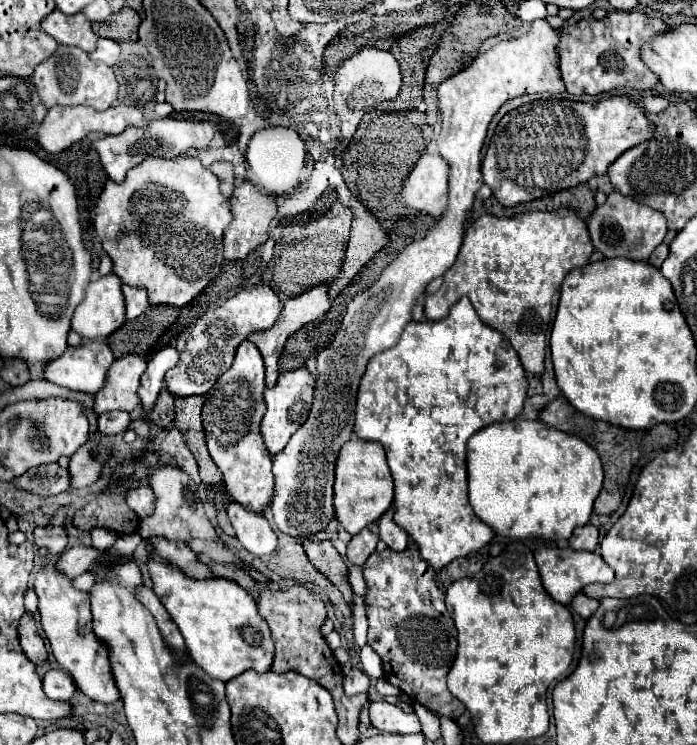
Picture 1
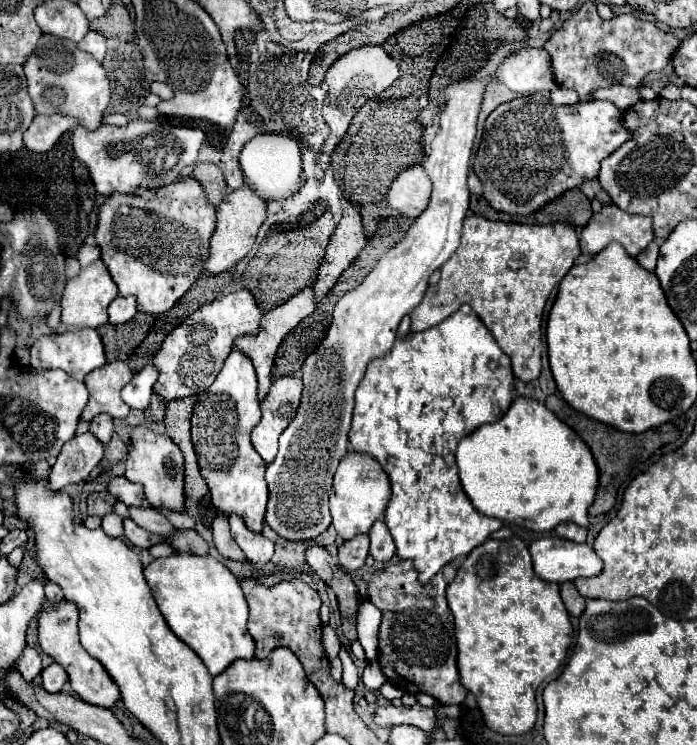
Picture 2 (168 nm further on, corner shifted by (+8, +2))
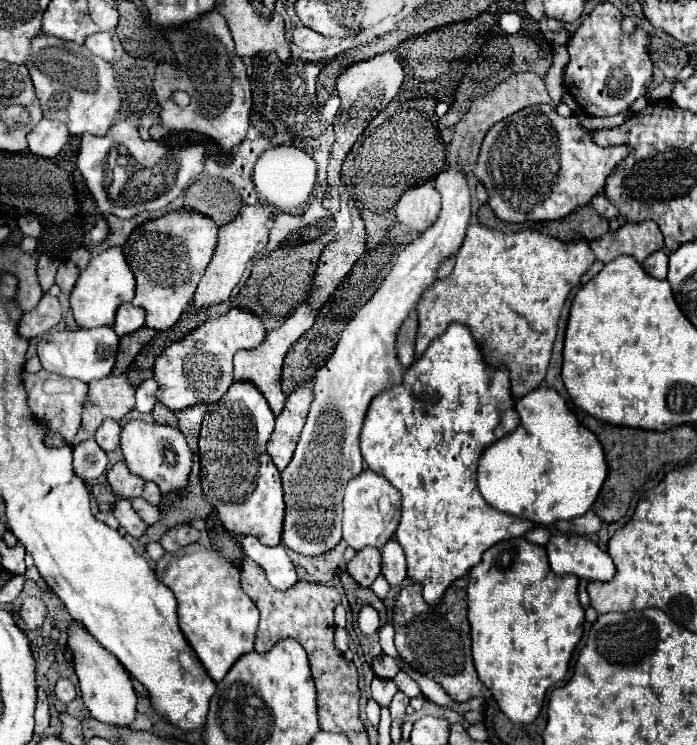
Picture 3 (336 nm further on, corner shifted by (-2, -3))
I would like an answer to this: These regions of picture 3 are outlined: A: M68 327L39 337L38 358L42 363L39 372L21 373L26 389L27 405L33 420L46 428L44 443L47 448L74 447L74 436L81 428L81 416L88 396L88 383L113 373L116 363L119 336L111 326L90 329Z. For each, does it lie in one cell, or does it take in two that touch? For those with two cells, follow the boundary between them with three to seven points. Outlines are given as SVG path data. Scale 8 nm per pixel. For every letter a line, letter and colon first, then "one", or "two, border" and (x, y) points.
A: two, border (42, 369), (68, 377), (75, 377), (87, 383)

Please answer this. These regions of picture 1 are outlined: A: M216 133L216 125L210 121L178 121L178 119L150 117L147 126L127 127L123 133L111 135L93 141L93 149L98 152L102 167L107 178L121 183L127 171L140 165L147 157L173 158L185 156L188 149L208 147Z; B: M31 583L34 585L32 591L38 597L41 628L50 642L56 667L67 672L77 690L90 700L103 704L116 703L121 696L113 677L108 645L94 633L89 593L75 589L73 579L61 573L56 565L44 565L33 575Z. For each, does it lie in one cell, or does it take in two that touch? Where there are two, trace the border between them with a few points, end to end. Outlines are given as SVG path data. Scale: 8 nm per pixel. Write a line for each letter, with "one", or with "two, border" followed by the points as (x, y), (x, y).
A: one
B: one

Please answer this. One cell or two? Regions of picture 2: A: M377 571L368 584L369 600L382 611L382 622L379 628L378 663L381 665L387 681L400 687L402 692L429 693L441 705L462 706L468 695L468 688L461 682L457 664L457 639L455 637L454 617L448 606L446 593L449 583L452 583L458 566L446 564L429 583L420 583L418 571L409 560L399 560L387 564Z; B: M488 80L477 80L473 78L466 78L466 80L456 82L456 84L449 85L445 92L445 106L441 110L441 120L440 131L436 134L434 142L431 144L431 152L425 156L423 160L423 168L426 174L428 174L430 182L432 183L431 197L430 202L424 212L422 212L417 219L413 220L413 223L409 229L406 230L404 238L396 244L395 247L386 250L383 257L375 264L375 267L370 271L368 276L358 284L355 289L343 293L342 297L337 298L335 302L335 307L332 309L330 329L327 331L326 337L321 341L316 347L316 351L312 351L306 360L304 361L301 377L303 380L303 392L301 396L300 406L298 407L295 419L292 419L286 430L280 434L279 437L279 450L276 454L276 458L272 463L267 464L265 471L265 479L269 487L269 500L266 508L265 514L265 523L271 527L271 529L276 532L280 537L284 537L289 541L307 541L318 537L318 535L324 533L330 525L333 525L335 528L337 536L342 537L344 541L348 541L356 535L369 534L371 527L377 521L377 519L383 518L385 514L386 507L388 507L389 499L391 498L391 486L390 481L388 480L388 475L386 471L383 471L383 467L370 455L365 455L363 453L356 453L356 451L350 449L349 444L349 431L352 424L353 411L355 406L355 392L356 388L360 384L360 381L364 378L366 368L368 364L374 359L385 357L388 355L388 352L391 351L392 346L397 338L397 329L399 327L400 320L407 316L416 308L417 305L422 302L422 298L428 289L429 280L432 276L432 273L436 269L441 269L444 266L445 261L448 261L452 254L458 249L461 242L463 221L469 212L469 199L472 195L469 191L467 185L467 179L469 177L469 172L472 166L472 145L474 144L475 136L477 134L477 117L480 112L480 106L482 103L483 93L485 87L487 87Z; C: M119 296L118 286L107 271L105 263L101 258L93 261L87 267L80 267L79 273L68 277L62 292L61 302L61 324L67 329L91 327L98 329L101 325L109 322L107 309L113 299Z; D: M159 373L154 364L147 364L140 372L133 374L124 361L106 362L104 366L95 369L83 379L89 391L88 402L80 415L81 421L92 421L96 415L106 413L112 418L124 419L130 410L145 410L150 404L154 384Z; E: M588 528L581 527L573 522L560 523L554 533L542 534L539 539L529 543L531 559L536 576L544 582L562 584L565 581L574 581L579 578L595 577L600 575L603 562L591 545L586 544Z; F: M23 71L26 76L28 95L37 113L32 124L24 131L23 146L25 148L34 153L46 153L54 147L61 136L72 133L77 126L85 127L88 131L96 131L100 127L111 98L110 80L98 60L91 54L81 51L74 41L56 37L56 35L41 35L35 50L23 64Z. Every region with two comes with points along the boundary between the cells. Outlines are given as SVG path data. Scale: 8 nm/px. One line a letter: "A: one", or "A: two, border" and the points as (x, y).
A: one
B: two, border (349, 448), (337, 464), (332, 478), (332, 486), (328, 496), (331, 524)
C: one
D: two, border (133, 374), (120, 391), (121, 399), (131, 409)
E: two, border (554, 532), (562, 538), (584, 542)
F: two, border (37, 114), (57, 113), (67, 115), (72, 117), (77, 125)

